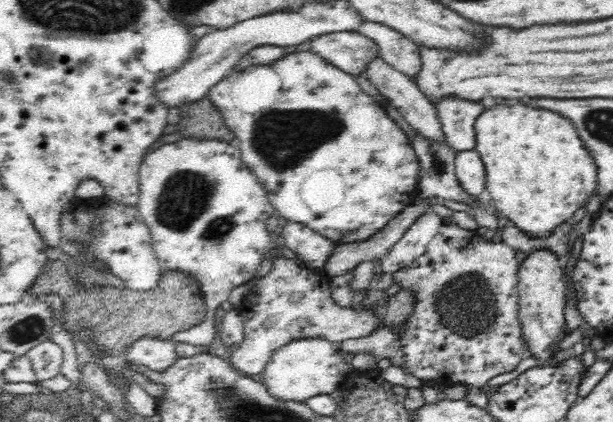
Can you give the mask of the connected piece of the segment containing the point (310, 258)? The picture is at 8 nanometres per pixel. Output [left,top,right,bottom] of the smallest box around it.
[281,222,336,268]

